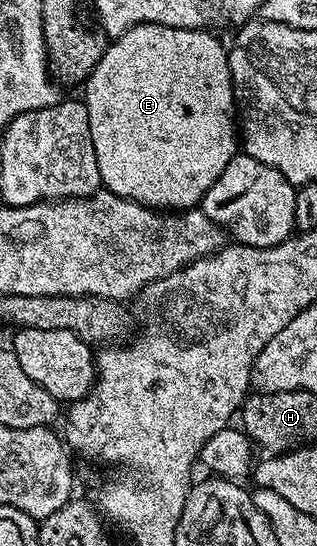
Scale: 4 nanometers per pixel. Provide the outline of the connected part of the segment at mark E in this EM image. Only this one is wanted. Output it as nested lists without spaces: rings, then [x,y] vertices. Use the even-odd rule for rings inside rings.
[[[143,23],[109,42],[108,48],[102,53],[102,61],[98,61],[98,65],[90,72],[82,87],[82,102],[86,105],[90,117],[90,137],[94,141],[94,157],[98,157],[100,182],[107,190],[123,199],[141,203],[144,207],[171,209],[176,213],[203,204],[206,189],[210,189],[210,185],[214,185],[214,181],[222,177],[222,169],[226,169],[226,165],[230,165],[230,161],[238,153],[238,112],[236,95],[232,92],[228,52],[229,48],[225,44],[223,47],[208,29],[167,27],[161,23]]]

